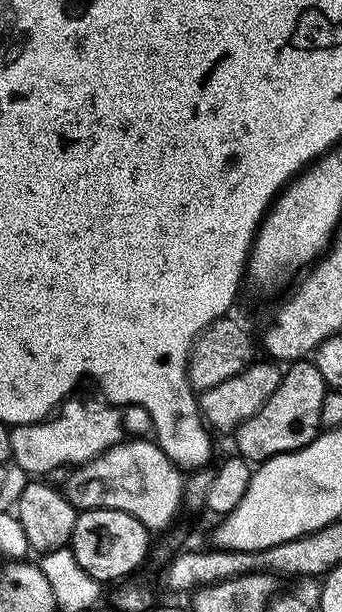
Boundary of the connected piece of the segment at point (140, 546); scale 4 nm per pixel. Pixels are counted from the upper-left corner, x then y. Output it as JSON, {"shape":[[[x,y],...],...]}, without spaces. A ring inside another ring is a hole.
{"shape":[[[84,510],[78,515],[69,547],[76,556],[76,564],[80,564],[80,568],[84,568],[88,576],[103,584],[109,584],[130,576],[125,574],[132,573],[145,560],[146,553],[150,550],[150,538],[151,531],[128,512]]]}

